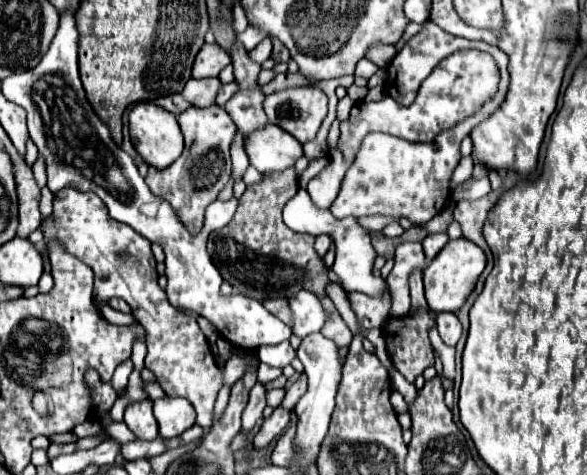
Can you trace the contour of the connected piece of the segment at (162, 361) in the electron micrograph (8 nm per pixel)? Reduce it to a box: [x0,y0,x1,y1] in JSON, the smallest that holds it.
[39,188,245,428]

